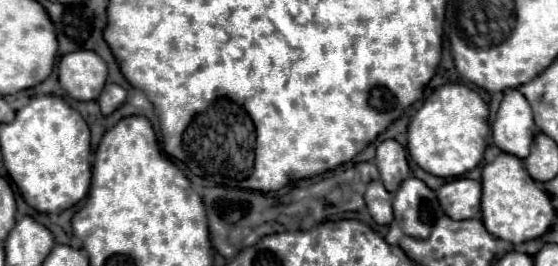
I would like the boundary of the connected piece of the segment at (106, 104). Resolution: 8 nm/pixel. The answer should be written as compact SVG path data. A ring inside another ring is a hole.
M109 81L109 83L105 85L105 89L101 91L99 99L97 99L97 103L99 103L99 107L101 107L101 113L103 113L103 115L111 115L111 113L125 101L125 97L127 97L127 91L125 91L121 85Z

